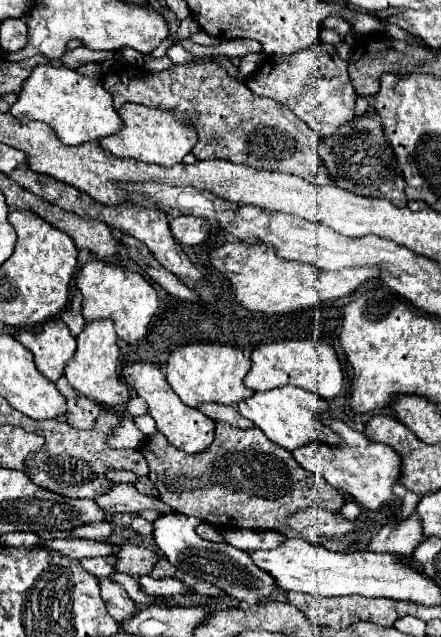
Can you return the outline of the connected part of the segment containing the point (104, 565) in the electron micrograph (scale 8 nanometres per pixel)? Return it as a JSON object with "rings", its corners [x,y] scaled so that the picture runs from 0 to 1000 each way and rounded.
{"rings":[[[240,873],[240,876],[190,876],[181,879],[181,885],[190,889],[195,898],[204,898],[209,904],[222,904],[222,907],[240,907],[240,904],[254,904],[263,895],[259,895],[259,885],[263,885],[263,873]]]}

